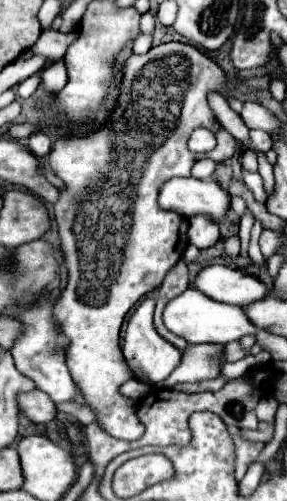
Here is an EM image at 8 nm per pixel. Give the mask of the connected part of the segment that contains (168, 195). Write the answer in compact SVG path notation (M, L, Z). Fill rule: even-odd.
M170 178L158 192L158 206L180 216L204 214L208 218L224 218L230 206L230 196L214 180Z

